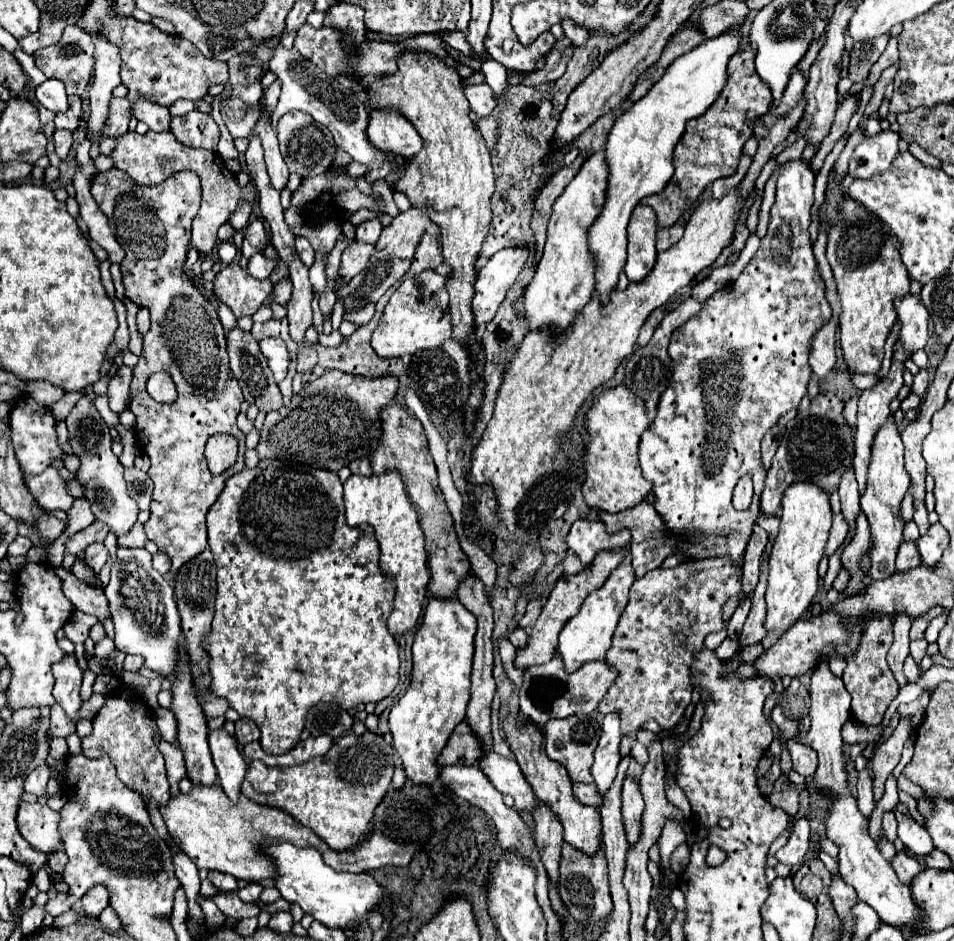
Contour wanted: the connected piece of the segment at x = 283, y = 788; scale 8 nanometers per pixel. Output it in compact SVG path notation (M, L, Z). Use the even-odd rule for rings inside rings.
M366 730L358 736L348 732L334 740L324 756L300 766L280 768L252 760L242 784L242 794L256 804L286 810L300 824L312 828L332 850L348 850L368 834L374 810L386 796L392 774L394 752L382 734Z

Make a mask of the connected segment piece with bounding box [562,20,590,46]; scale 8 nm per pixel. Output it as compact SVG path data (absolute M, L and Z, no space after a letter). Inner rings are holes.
M566 20L566 22L562 24L562 28L564 28L564 32L566 32L566 38L570 38L570 42L572 42L574 46L584 46L586 40L588 40L588 36L590 36L588 32L584 32L584 28L572 24L570 20Z

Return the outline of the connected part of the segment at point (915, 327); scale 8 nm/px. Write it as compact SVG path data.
M910 294L904 300L896 300L896 314L900 324L896 342L912 356L912 352L924 348L928 342L928 310L920 302L920 296Z

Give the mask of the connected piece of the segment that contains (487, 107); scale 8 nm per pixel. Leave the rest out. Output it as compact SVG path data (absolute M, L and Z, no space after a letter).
M462 80L462 86L464 86L464 94L470 102L470 110L478 116L478 118L486 118L494 112L494 108L498 106L492 90L488 84L466 84Z

